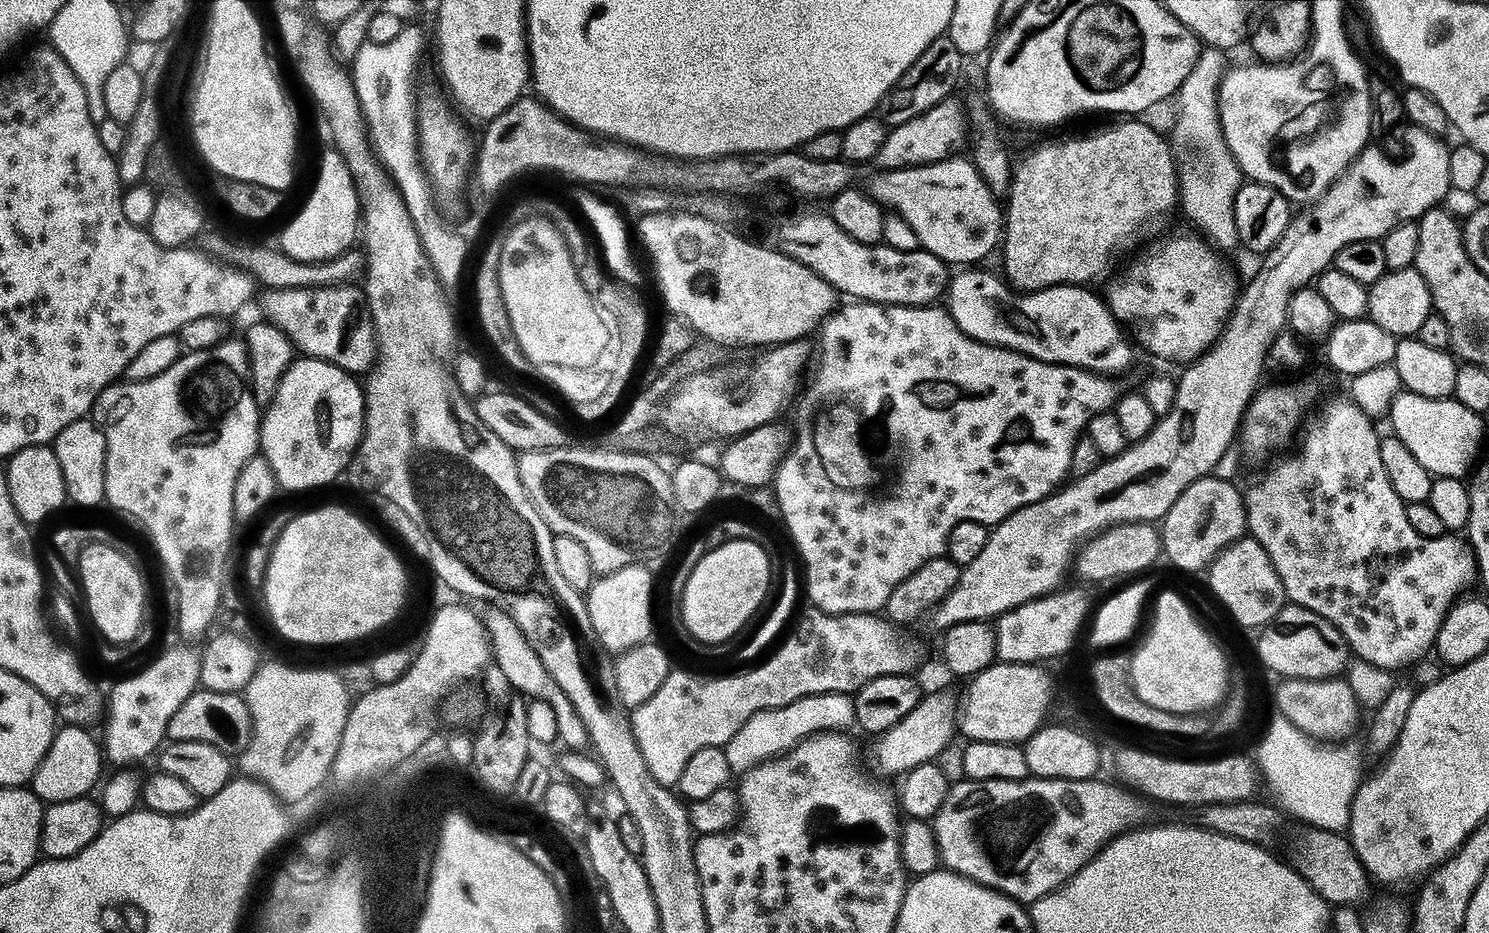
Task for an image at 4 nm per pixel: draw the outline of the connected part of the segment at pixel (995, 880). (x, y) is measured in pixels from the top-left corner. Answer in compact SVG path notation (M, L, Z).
M960 778L960 781L949 783L948 793L946 793L942 806L938 813L938 841L939 841L939 863L950 872L957 872L974 882L986 885L987 888L993 888L995 892L1001 892L1015 900L1017 904L1031 906L1038 898L1056 891L1068 881L1082 866L1086 866L1095 858L1096 853L1104 845L1108 844L1116 836L1124 832L1131 832L1133 828L1141 823L1144 816L1145 801L1141 799L1135 791L1121 786L1119 783L1107 784L1101 778L1090 780L1041 780L1039 778L1025 778L1022 780L969 780Z

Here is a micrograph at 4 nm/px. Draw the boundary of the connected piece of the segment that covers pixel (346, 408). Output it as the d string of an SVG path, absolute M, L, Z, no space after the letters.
M305 356L297 357L289 367L281 374L281 378L276 386L271 403L267 405L260 422L260 447L259 451L266 458L270 470L274 470L276 483L281 489L288 492L308 492L311 488L320 488L332 483L339 475L340 477L347 471L348 465L358 451L358 446L364 436L364 390L361 381L353 373L344 372L336 365L321 359Z

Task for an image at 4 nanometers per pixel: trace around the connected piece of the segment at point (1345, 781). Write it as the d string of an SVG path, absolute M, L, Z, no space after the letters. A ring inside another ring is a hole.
M1281 716L1261 740L1254 762L1281 811L1315 828L1344 830L1351 825L1352 800L1362 780L1359 750L1313 739Z

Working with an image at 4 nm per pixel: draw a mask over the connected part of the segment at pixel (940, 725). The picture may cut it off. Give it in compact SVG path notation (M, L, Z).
M938 690L923 695L918 706L910 710L901 722L879 735L874 748L874 758L880 771L898 776L919 765L931 763L938 757L955 737L958 726L958 698L946 691Z

